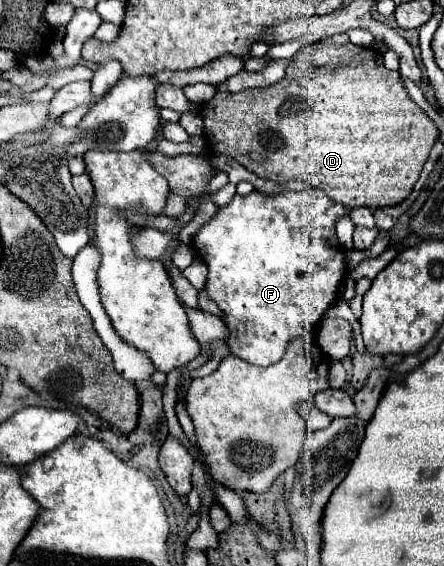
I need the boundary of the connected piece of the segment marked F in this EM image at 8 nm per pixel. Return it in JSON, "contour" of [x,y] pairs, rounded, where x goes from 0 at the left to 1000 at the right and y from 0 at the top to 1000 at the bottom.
{"contour":[[[696,332],[687,339],[637,339],[633,346],[588,346],[583,339],[565,339],[561,346],[529,346],[511,364],[493,367],[489,378],[462,399],[448,403],[448,410],[435,420],[435,435],[439,435],[439,442],[448,445],[448,452],[462,459],[462,466],[471,473],[471,488],[466,488],[466,502],[462,502],[457,516],[502,551],[502,569],[511,572],[511,580],[520,587],[520,594],[511,601],[511,611],[516,611],[520,625],[529,625],[529,629],[538,629],[538,633],[547,633],[556,640],[570,640],[579,647],[610,647],[610,643],[633,636],[633,629],[642,625],[642,615],[646,615],[646,608],[655,601],[696,590],[705,583],[705,576],[718,572],[727,551],[759,530],[764,498],[782,484],[782,473],[777,473],[777,463],[773,463],[777,459],[777,442],[768,438],[768,431],[764,431],[764,424],[755,417],[755,389],[768,385],[768,382],[782,382],[777,364],[741,353],[741,346],[732,346],[714,332]]]}

